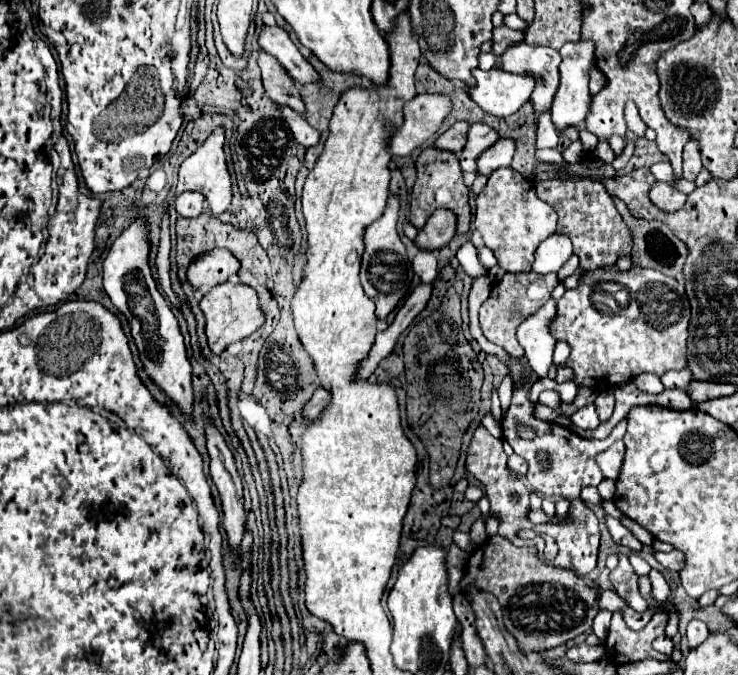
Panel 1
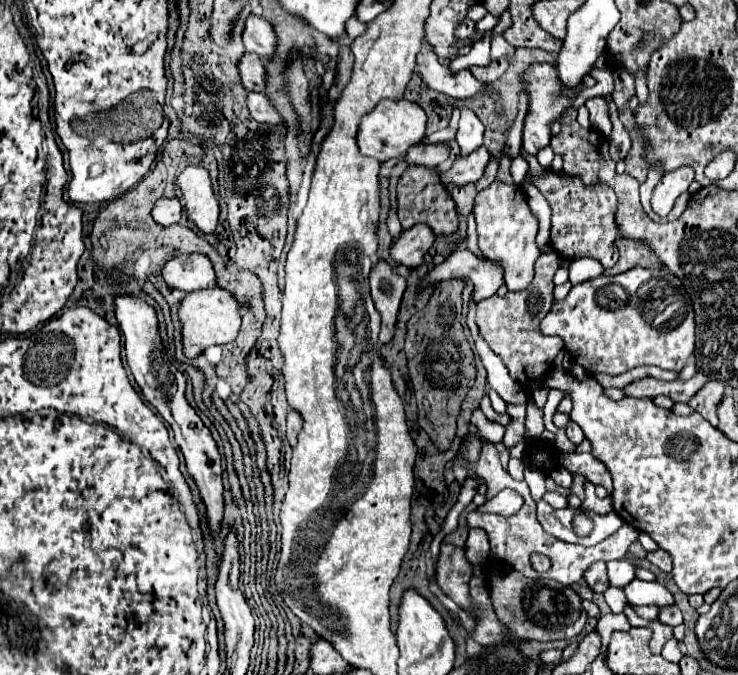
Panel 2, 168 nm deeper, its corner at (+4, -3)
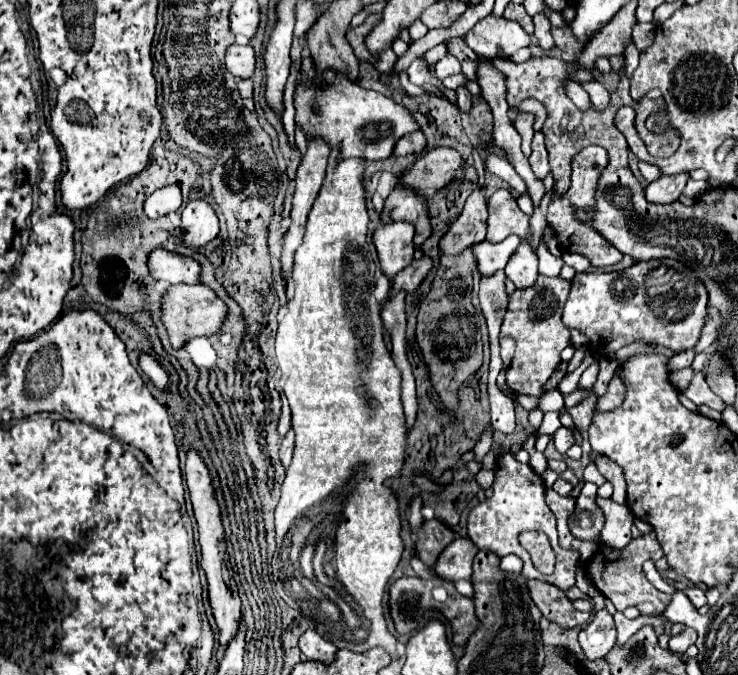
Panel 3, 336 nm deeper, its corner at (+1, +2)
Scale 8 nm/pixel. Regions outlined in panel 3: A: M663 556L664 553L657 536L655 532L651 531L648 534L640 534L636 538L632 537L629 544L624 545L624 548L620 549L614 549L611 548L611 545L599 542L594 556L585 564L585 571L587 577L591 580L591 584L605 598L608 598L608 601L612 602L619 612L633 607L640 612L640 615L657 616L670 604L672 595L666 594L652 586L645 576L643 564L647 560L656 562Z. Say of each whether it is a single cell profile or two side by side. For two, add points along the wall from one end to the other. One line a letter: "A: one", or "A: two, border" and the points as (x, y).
A: one

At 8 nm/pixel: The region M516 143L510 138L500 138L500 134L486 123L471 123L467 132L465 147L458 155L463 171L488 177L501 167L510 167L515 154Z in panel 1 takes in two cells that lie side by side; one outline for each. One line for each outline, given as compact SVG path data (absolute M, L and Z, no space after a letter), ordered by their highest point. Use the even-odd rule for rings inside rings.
M471 123L467 132L465 147L458 155L463 171L477 175L477 157L500 140L500 134L486 123Z
M500 138L488 150L477 157L477 175L488 177L501 167L510 167L515 154L516 143L510 138Z

